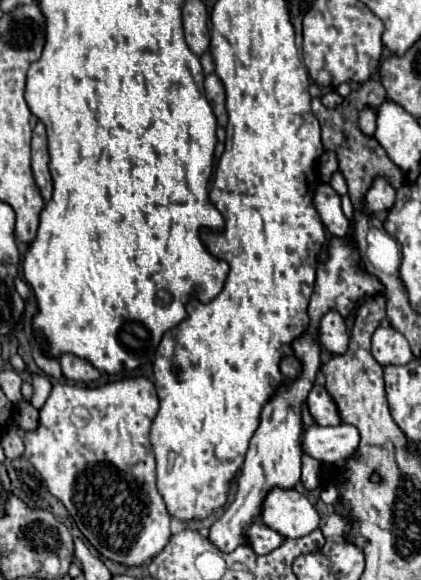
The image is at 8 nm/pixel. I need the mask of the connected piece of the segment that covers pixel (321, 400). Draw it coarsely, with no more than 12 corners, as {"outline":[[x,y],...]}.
{"outline":[[322,384],[308,394],[308,412],[320,426],[338,426],[338,410]]}

